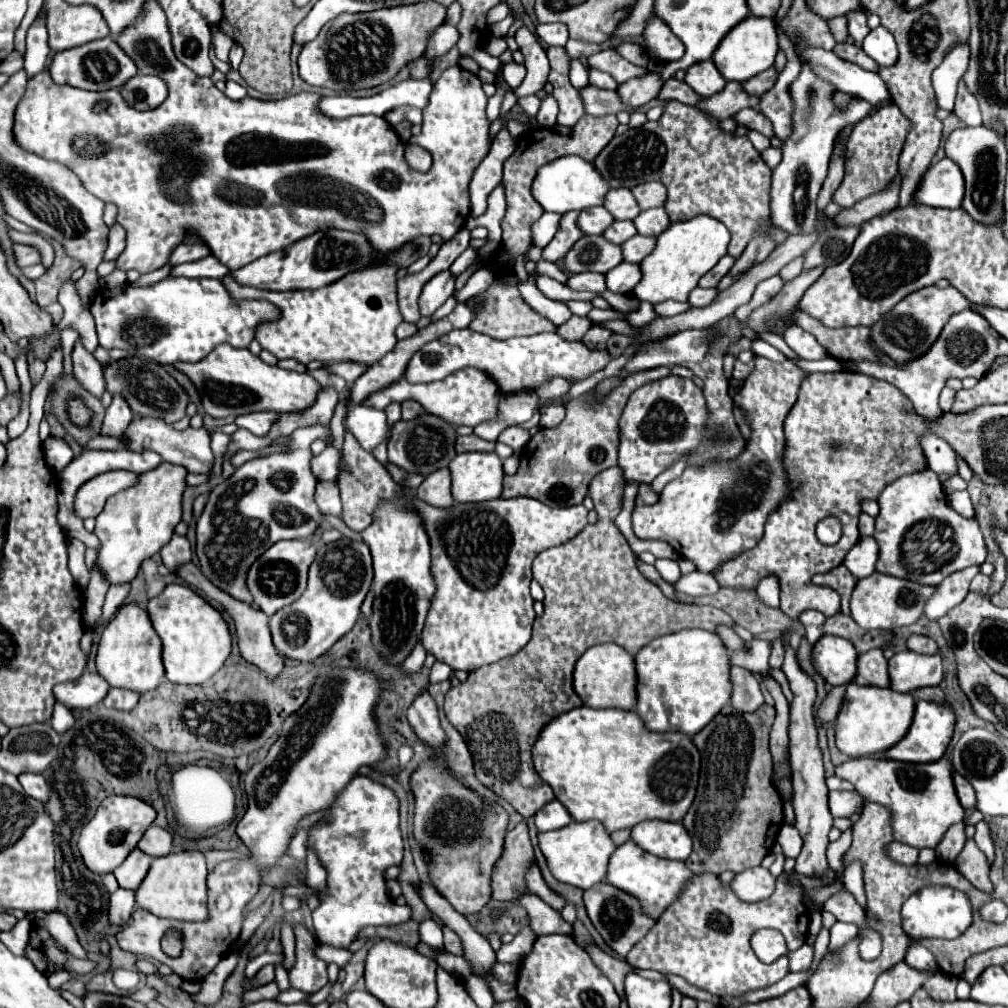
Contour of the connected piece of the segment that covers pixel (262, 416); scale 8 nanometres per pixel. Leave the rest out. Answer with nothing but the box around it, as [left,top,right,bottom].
[235,412,279,436]

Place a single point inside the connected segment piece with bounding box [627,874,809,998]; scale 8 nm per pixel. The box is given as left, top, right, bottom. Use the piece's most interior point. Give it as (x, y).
(704, 938)

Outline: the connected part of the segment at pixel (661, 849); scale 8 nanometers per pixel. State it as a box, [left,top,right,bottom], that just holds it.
[631,820,691,860]

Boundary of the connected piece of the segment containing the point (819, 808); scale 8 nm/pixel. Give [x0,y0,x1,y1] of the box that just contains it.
[781,642,833,874]

